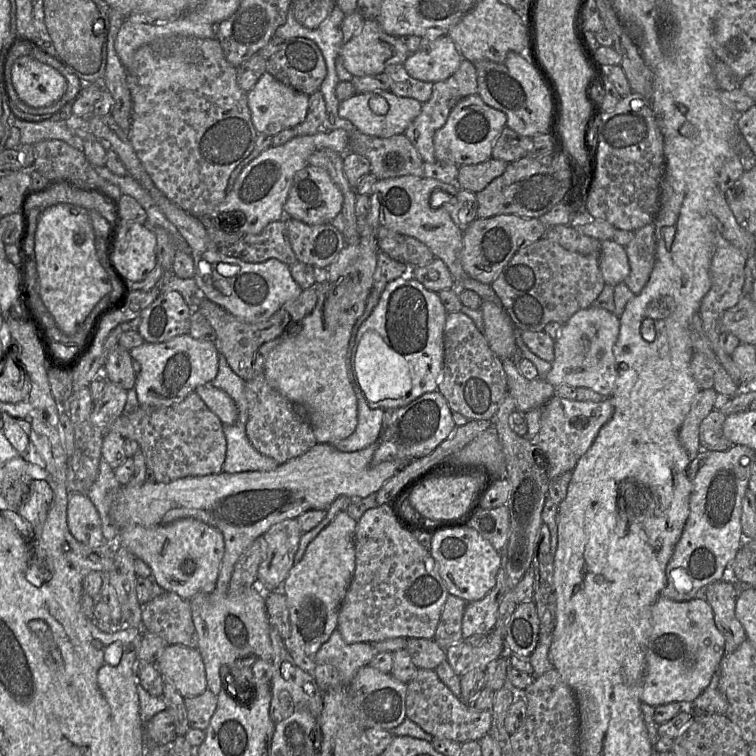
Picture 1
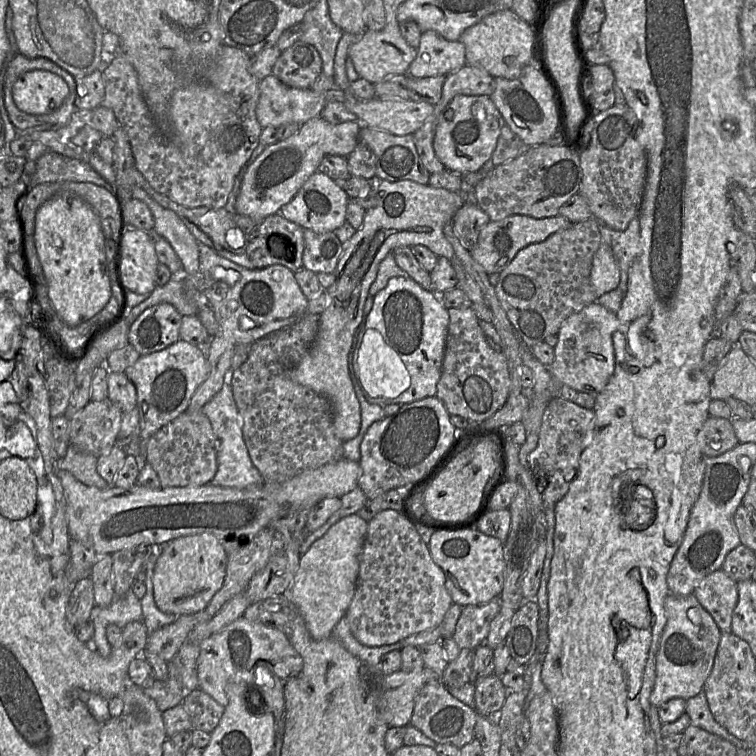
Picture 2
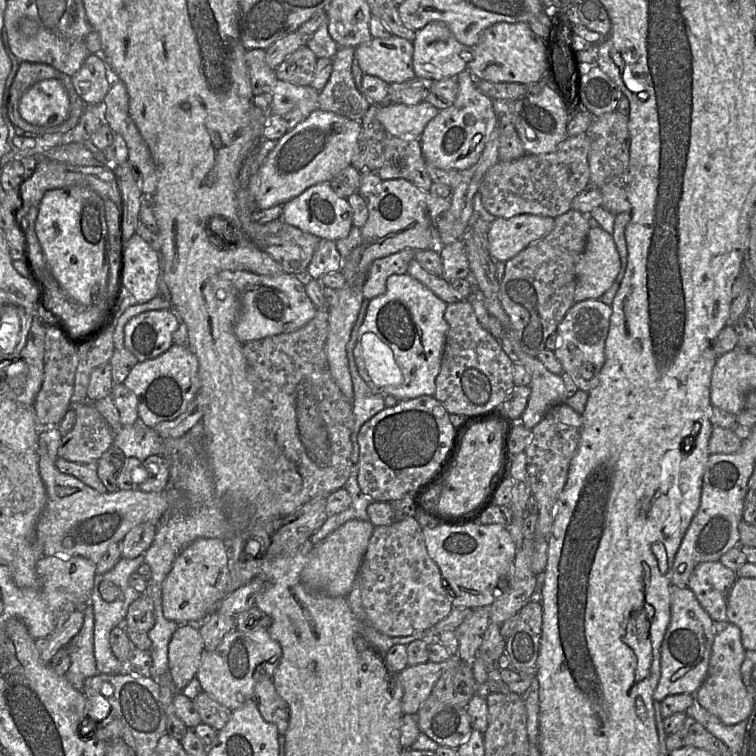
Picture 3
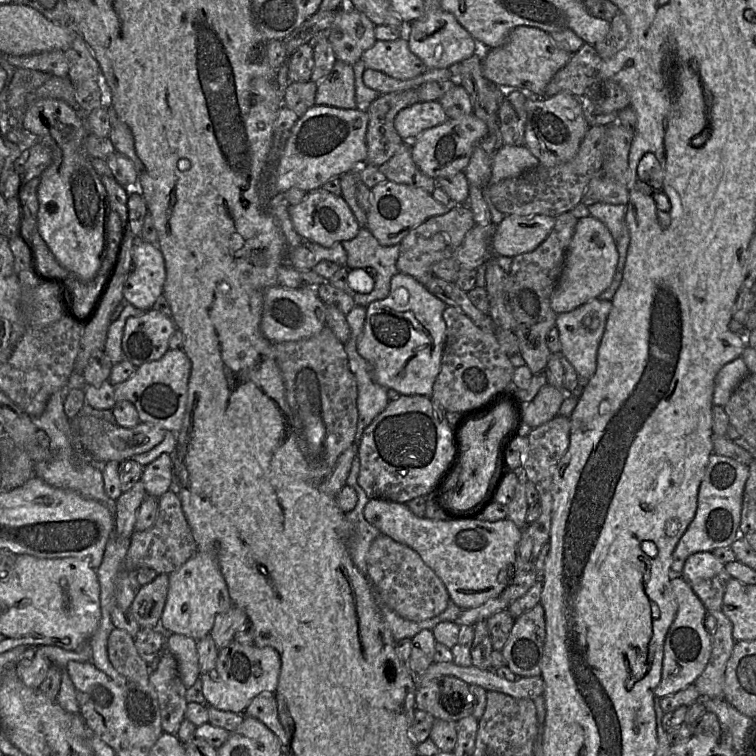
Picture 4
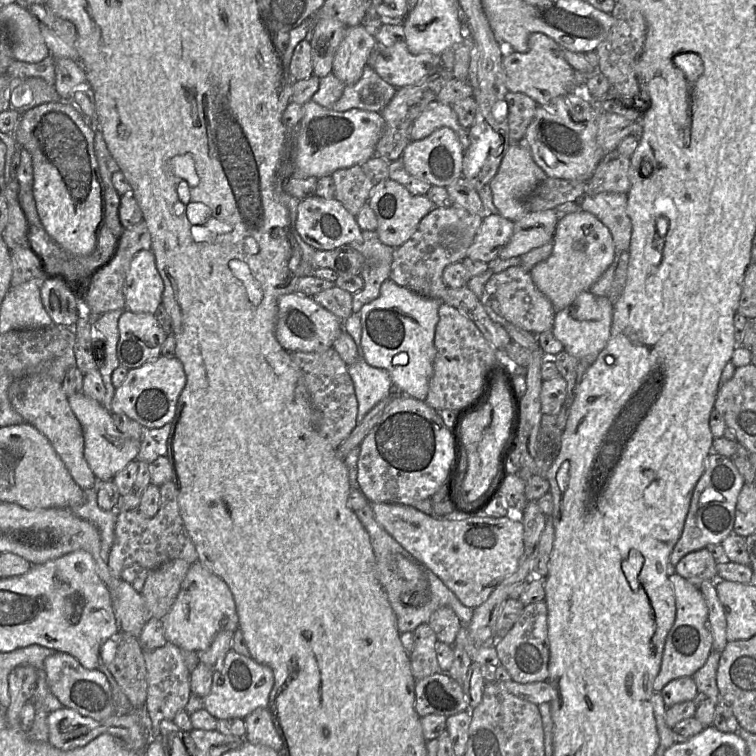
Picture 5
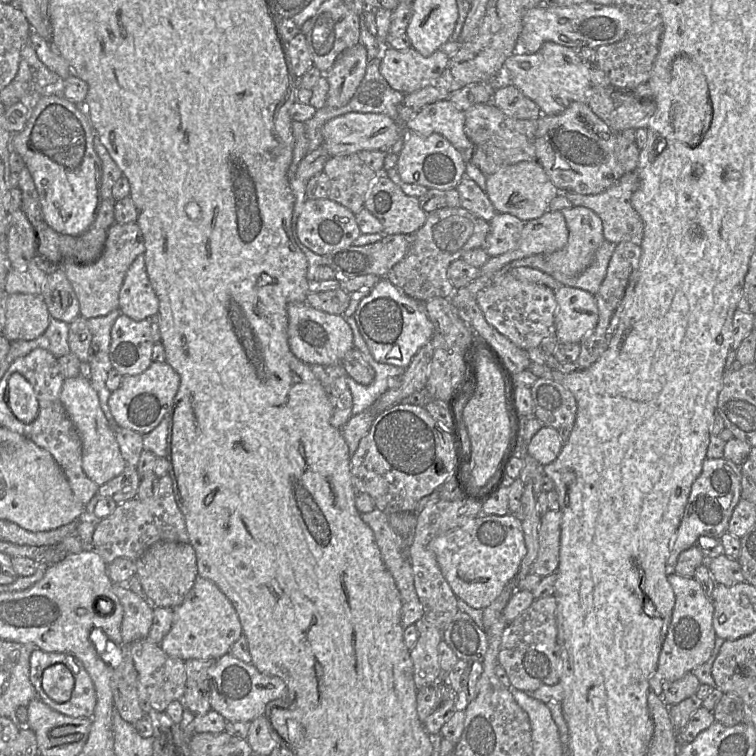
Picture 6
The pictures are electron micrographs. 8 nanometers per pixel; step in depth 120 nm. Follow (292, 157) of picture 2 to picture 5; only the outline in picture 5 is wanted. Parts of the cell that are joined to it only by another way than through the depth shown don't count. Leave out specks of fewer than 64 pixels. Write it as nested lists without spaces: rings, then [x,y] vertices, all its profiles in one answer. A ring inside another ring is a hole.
[[[312,99],[303,105],[295,144],[295,172],[292,177],[305,178],[331,176],[341,168],[362,165],[376,155],[376,145],[381,138],[385,121],[381,113],[353,108],[334,111],[315,103]]]

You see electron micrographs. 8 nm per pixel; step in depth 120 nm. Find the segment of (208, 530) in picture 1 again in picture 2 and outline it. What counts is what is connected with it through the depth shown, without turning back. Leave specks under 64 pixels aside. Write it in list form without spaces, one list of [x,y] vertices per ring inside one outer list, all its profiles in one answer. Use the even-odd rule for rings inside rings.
[[[210,533],[175,538],[164,544],[157,558],[154,575],[154,600],[158,609],[177,617],[199,613],[221,589],[227,572],[228,554]]]

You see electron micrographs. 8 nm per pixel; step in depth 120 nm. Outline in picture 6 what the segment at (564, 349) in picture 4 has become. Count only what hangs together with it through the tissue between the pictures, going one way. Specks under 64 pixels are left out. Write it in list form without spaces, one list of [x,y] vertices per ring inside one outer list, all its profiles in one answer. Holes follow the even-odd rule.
[[[560,286],[555,291],[555,299],[555,336],[558,342],[580,343],[598,322],[595,296],[578,288]]]

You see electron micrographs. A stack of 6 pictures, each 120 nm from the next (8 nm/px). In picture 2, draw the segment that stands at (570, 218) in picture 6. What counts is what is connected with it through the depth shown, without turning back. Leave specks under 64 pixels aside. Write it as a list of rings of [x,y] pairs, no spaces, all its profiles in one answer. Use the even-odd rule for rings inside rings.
[[[602,242],[595,252],[590,273],[590,282],[597,297],[618,287],[620,270],[611,246]]]

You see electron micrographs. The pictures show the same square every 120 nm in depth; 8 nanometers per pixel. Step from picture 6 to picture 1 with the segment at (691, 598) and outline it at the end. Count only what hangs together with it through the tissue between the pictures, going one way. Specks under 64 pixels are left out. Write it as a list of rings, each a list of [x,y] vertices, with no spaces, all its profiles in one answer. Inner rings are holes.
[[[659,597],[651,608],[651,615],[651,632],[646,650],[646,676],[641,701],[654,708],[668,703],[688,707],[707,688],[714,673],[718,671],[725,655],[724,637],[715,625],[711,606],[704,598],[695,597],[686,602],[676,602]]]

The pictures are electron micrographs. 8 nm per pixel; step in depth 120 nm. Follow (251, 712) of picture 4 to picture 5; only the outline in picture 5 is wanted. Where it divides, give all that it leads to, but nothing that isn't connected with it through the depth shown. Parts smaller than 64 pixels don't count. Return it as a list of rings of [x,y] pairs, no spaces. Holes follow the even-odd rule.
[[[267,707],[256,709],[245,718],[245,740],[251,744],[270,747],[282,751],[283,742],[277,732],[270,710]]]

